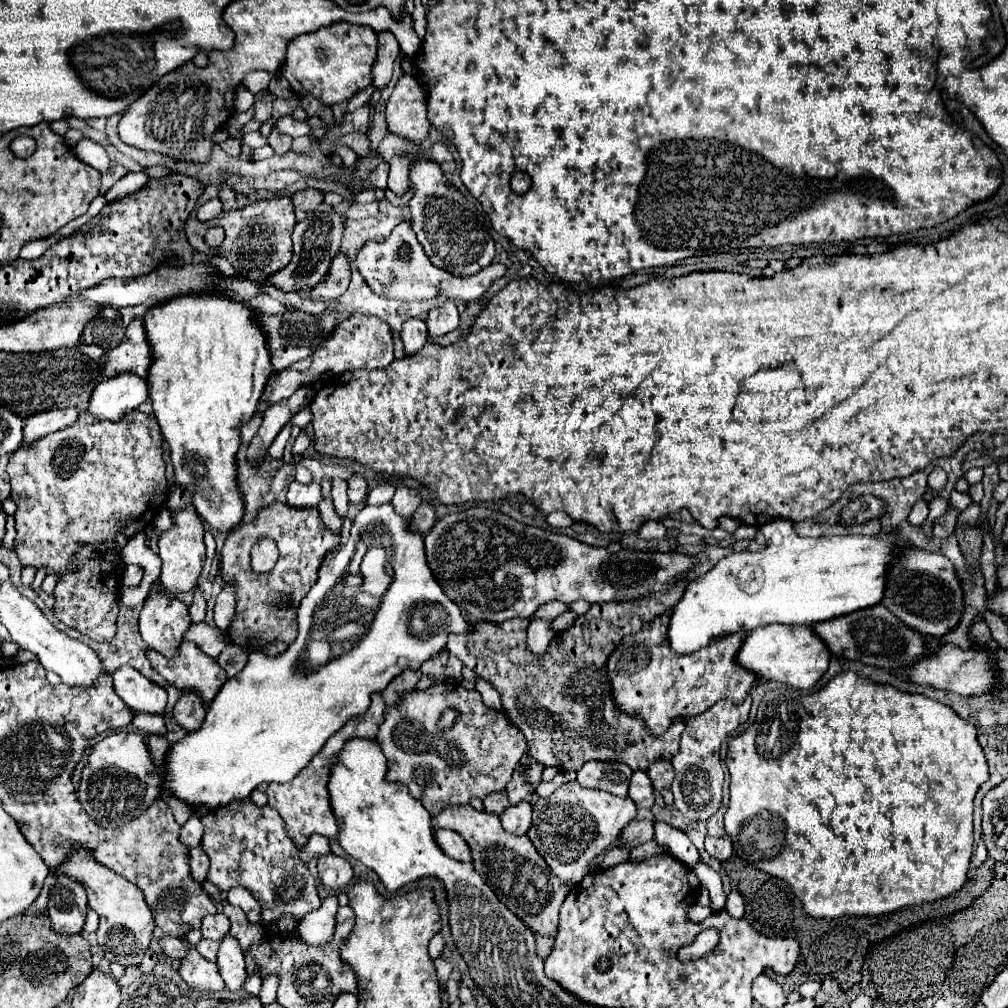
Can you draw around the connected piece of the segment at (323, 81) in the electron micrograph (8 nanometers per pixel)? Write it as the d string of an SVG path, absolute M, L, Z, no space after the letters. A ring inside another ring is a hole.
M334 23L322 27L316 33L300 35L290 41L288 57L284 67L284 77L288 79L292 91L300 97L312 95L324 105L334 105L352 99L358 91L372 83L372 65L376 61L376 33L370 27L360 27L352 23ZM318 51L324 59L320 61Z

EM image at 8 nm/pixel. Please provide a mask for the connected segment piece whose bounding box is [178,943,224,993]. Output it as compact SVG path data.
M188 943L186 957L180 961L178 969L180 977L188 983L188 987L200 991L200 993L220 993L224 989L224 981L216 969L214 963L200 957L194 945Z

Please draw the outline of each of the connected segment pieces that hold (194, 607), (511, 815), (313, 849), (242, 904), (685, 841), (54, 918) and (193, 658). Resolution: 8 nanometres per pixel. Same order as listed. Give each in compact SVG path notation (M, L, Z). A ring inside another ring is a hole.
M200 587L194 589L194 599L188 607L188 613L192 617L192 623L202 623L204 615L206 615L206 599L204 599L204 591Z
M526 801L510 805L500 815L500 821L502 821L502 827L506 831L518 833L518 835L526 835L526 831L530 829L530 823L532 823L532 805L526 803Z
M312 835L308 845L304 849L300 849L300 857L306 861L310 861L312 857L322 857L322 855L328 855L330 853L330 847L328 847L328 839L324 835Z
M240 887L230 889L228 903L240 907L246 913L250 923L260 923L260 905L254 901L254 897L252 897L252 893L248 893L248 889L240 889Z
M660 821L656 823L654 839L658 841L660 847L668 849L670 853L674 853L686 865L694 865L700 859L700 853L696 851L692 841L682 831L678 831L676 827L672 827L668 823L660 823Z
M58 875L48 897L48 915L52 931L60 935L80 933L86 921L86 891L78 881Z
M184 641L184 645L180 645L180 653L176 653L176 657L168 659L160 653L154 653L154 649L146 649L146 659L150 661L150 665L170 683L174 685L180 693L184 691L196 691L206 703L210 703L214 699L214 695L220 691L220 687L226 681L226 671L208 655L204 655L196 643Z

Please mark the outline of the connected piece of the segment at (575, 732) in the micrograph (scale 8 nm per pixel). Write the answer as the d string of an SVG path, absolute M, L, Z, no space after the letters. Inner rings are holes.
M682 577L676 587L644 599L596 603L570 629L558 633L542 657L534 657L528 651L526 629L530 619L522 617L504 621L502 625L472 623L472 633L450 633L446 647L478 677L494 685L500 693L504 713L528 741L528 755L544 767L578 771L588 759L600 759L626 763L632 771L646 771L650 763L662 757L672 759L678 753L684 721L674 721L660 737L648 733L642 717L622 713L616 707L606 661L626 633L640 631L644 623L672 609L686 585L688 579Z

